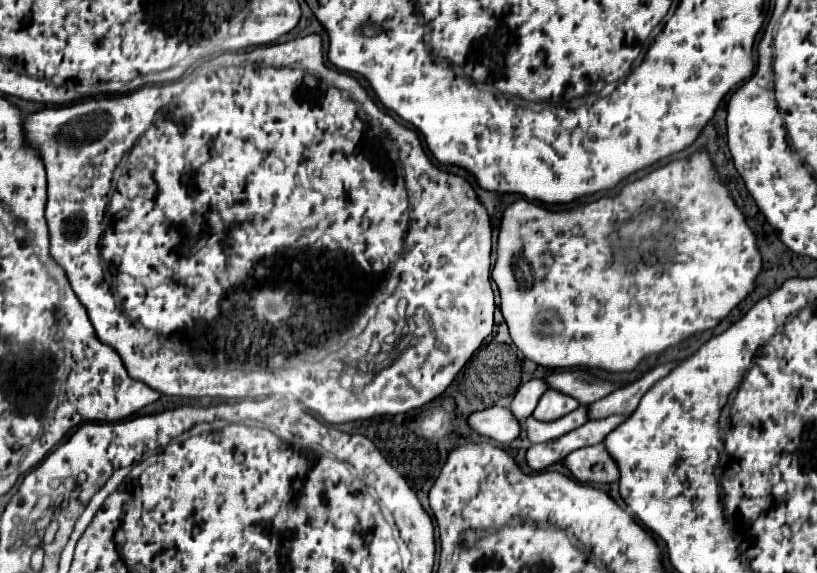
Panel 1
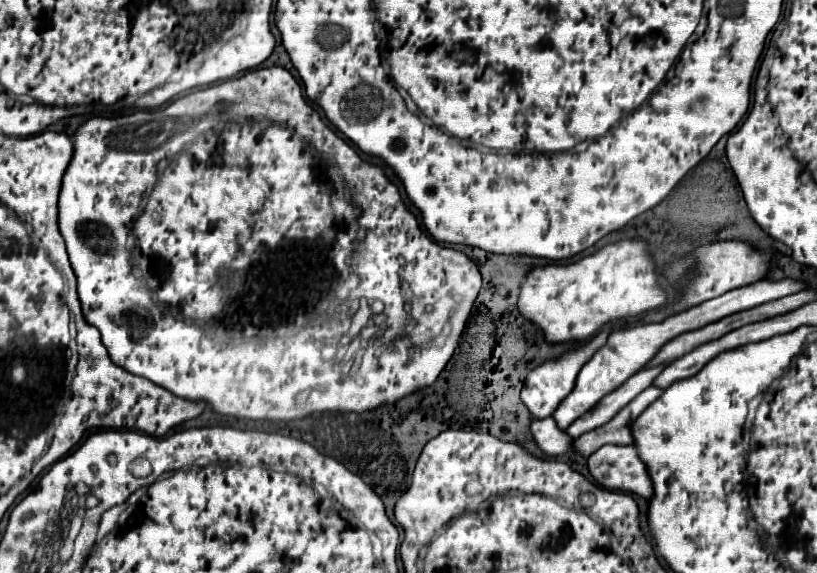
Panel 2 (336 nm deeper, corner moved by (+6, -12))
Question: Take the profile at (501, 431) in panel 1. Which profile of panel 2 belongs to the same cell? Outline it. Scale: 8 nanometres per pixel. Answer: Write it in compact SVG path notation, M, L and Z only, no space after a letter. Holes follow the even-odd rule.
M552 417L534 419L530 423L530 433L532 433L532 439L536 441L536 445L546 455L562 455L562 453L570 451L572 439L564 431L556 429L556 423Z

